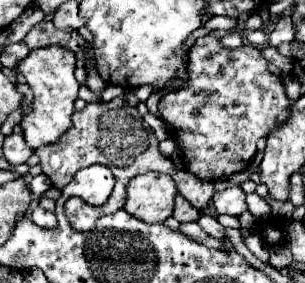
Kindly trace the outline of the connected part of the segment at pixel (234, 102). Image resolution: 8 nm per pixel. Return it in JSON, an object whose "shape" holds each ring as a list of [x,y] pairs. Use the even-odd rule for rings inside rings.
{"shape":[[[207,34],[191,46],[187,86],[165,94],[159,102],[159,114],[175,132],[185,170],[209,182],[247,170],[257,152],[257,140],[267,136],[269,126],[285,120],[289,104],[283,82],[269,72],[261,48],[253,44],[225,48]]]}

